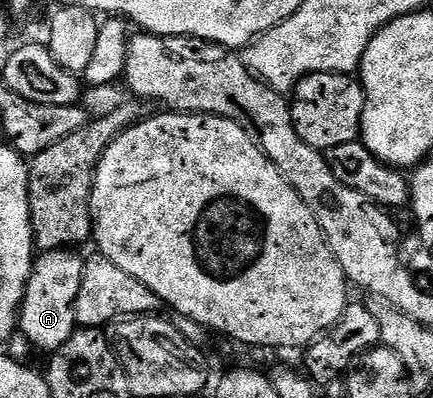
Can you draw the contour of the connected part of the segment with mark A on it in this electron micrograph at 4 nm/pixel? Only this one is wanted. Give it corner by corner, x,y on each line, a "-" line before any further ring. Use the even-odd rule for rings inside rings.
59,250
56,252
43,252
34,261
34,273
26,287
26,297
22,303
20,313
20,332
26,335
38,348
43,348
46,354
53,354
72,334
76,331
74,318
74,303
80,294
80,286
86,270
86,260
78,257
79,253
74,250

